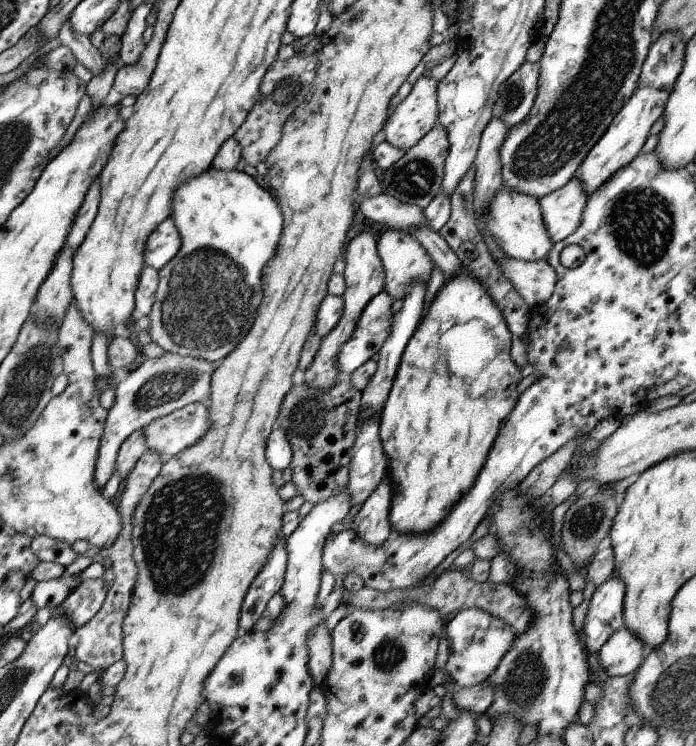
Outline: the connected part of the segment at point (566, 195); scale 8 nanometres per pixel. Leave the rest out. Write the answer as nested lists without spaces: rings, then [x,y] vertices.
[[[575,175],[563,188],[539,200],[542,220],[552,242],[561,242],[578,230],[588,198]]]

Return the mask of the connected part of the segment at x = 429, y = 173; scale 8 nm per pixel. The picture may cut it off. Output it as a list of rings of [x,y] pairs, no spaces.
[[[438,123],[416,146],[406,151],[389,170],[379,172],[384,193],[404,204],[418,206],[422,210],[426,209],[426,206],[429,206],[430,202],[436,198],[436,194],[440,194],[449,148],[448,132]]]

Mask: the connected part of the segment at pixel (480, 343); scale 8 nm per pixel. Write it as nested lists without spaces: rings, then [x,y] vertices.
[[[464,267],[462,275],[458,274],[451,280],[446,279],[444,286],[442,286],[434,300],[430,303],[427,314],[421,319],[418,329],[414,332],[412,338],[410,338],[402,354],[392,389],[380,413],[380,439],[386,459],[388,460],[388,476],[392,480],[393,496],[389,520],[393,531],[409,534],[427,534],[430,530],[435,530],[436,526],[440,526],[440,522],[444,522],[444,518],[452,512],[454,504],[474,486],[474,478],[480,474],[480,468],[486,462],[490,448],[493,446],[501,425],[519,400],[518,390],[516,390],[515,386],[523,379],[521,370],[518,370],[516,364],[512,361],[511,346],[512,334],[510,333],[508,324],[506,324],[506,320],[504,320],[504,314],[498,310],[496,302],[486,294],[484,286],[474,278],[474,272],[470,268]]]

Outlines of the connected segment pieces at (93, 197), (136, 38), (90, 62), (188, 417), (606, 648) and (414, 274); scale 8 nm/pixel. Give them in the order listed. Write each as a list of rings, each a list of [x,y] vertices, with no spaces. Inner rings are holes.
[[[96,178],[96,181],[92,182],[91,189],[88,190],[87,199],[83,203],[83,207],[79,210],[74,225],[71,227],[66,246],[70,246],[70,248],[77,250],[80,244],[84,242],[84,238],[86,238],[86,234],[92,222],[96,219],[100,198],[100,180]]]
[[[145,1],[135,9],[130,24],[127,26],[127,32],[121,38],[122,48],[118,56],[125,66],[134,66],[146,48],[143,34],[147,29],[147,17],[152,6],[152,3]]]
[[[66,20],[58,32],[60,42],[63,46],[70,48],[74,54],[77,64],[82,64],[86,70],[92,72],[92,76],[96,77],[104,71],[106,62],[102,60],[98,49],[94,48],[90,42],[89,36],[78,34],[70,28],[69,20]]]
[[[200,402],[156,418],[144,427],[148,449],[161,454],[162,462],[166,463],[172,456],[204,438],[204,434],[210,430],[208,418],[208,408]]]
[[[623,625],[600,648],[598,658],[608,676],[627,676],[640,668],[647,651],[647,645]]]
[[[380,229],[378,237],[378,254],[384,266],[385,286],[384,291],[393,299],[402,299],[408,294],[410,284],[416,282],[428,283],[430,274],[434,270],[434,262],[422,244],[410,236],[409,233],[397,229]]]

